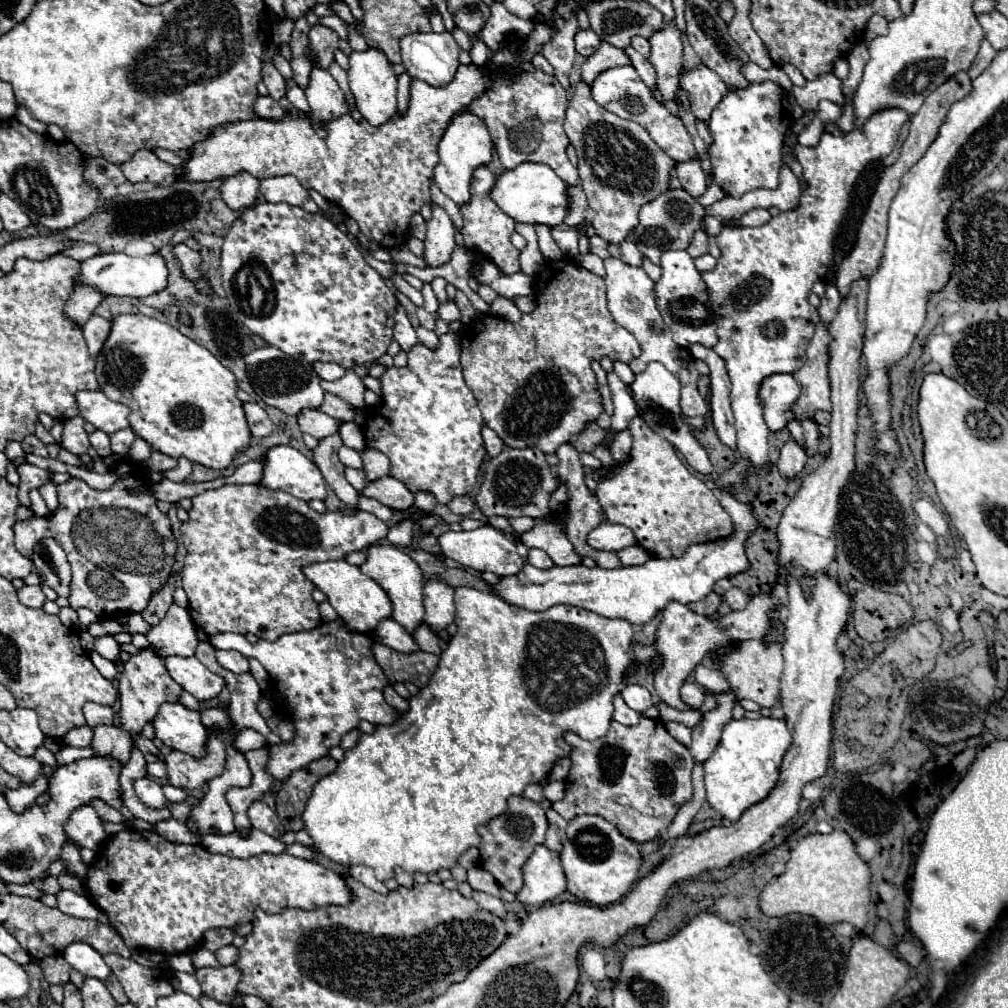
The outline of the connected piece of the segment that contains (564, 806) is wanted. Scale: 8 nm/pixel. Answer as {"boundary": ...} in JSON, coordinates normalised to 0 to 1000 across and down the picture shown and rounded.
{"boundary":[[[635,708],[631,720],[619,720],[611,714],[605,726],[595,734],[577,734],[571,728],[562,728],[567,740],[567,760],[560,774],[562,790],[548,802],[562,813],[577,808],[591,808],[607,815],[617,829],[631,837],[653,831],[673,802],[687,792],[685,768],[688,754],[679,738],[667,732],[655,712]]]}

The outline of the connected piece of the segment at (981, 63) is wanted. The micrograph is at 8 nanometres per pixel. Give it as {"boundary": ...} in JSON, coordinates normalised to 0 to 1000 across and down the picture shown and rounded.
{"boundary":[[[976,40],[974,46],[972,46],[972,52],[970,52],[970,56],[968,56],[968,63],[964,63],[964,67],[960,69],[960,75],[962,75],[964,79],[970,77],[970,75],[982,65],[982,62],[984,62],[986,56],[988,56],[988,50],[982,46],[980,40]]]}

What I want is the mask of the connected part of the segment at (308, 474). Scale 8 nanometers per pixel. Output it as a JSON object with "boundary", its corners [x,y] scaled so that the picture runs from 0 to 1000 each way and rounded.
{"boundary":[[[272,442],[264,448],[258,482],[282,486],[298,496],[323,496],[323,478],[317,464],[290,442]]]}

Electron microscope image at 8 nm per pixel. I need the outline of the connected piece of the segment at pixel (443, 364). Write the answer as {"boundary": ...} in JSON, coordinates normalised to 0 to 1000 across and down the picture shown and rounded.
{"boundary":[[[452,331],[437,333],[435,347],[425,347],[415,341],[405,349],[405,363],[385,365],[377,375],[379,379],[379,401],[365,409],[363,417],[363,440],[375,444],[387,454],[387,472],[399,476],[409,488],[423,486],[429,488],[437,500],[444,500],[450,492],[468,488],[476,460],[482,452],[478,425],[480,417],[474,407],[472,395],[460,381],[456,365],[456,341]]]}

